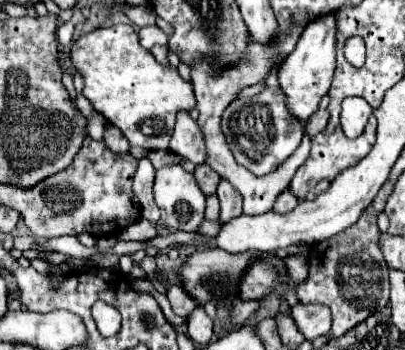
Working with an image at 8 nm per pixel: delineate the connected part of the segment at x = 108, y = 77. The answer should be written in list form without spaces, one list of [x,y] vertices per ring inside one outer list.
[[[132,25],[100,27],[72,41],[72,67],[84,79],[84,97],[106,121],[118,127],[130,145],[142,149],[168,149],[178,111],[190,111],[196,101],[192,85],[186,83],[176,69],[162,67],[154,55],[138,43]]]

